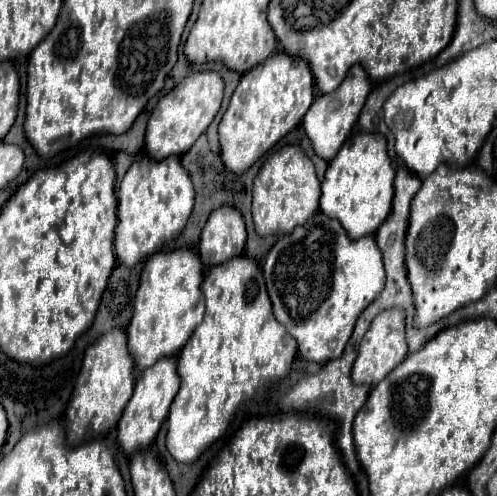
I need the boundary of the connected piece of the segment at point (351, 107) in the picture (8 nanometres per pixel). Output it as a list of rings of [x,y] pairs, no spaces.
[[[354,64],[354,68],[350,68],[350,72],[346,74],[344,82],[338,86],[338,90],[330,92],[330,94],[322,94],[314,100],[308,114],[304,116],[304,130],[314,146],[314,152],[320,158],[332,160],[338,154],[338,148],[344,144],[344,140],[352,132],[368,94],[370,94],[370,80],[368,80],[364,68],[360,64]]]

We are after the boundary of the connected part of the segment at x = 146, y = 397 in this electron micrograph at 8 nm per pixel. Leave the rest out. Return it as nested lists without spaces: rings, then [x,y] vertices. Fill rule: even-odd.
[[[158,360],[158,364],[154,364],[154,368],[146,368],[146,372],[142,372],[138,376],[134,394],[132,394],[130,402],[126,404],[124,414],[118,422],[118,442],[126,454],[132,454],[134,450],[146,448],[152,444],[162,422],[168,416],[170,404],[172,404],[178,388],[180,388],[180,376],[176,370],[176,360]]]

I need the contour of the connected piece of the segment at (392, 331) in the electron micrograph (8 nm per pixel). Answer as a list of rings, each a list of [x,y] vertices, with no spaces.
[[[390,308],[386,312],[380,312],[366,336],[360,342],[358,348],[358,358],[354,362],[352,368],[352,380],[356,384],[370,384],[376,386],[378,382],[382,382],[402,360],[404,356],[408,356],[408,342],[406,342],[406,312],[402,312],[402,308]]]

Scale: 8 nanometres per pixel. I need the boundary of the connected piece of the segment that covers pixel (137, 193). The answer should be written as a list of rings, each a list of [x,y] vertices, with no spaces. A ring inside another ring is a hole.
[[[170,156],[166,160],[136,160],[120,182],[116,198],[118,226],[114,250],[118,260],[126,266],[138,264],[148,254],[154,254],[166,240],[176,238],[194,208],[194,188],[188,172],[180,164],[180,156]]]

